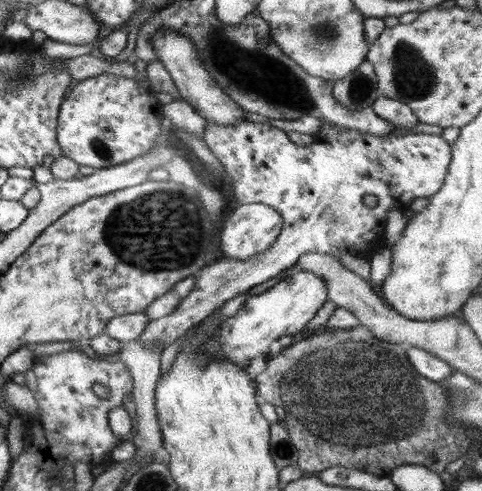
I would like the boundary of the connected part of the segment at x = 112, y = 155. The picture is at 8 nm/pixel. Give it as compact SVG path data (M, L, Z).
M101 74L79 81L63 99L59 109L57 141L62 156L67 156L79 165L89 165L96 171L101 168L125 163L145 155L154 148L155 140L161 133L162 104L154 92L137 80Z

